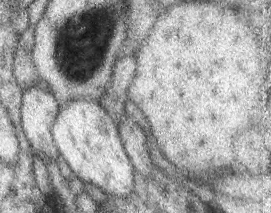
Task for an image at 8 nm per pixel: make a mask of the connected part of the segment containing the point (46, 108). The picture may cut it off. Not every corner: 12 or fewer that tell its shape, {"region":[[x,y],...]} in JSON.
{"region":[[22,89],[19,125],[33,156],[55,161],[57,101]]}

